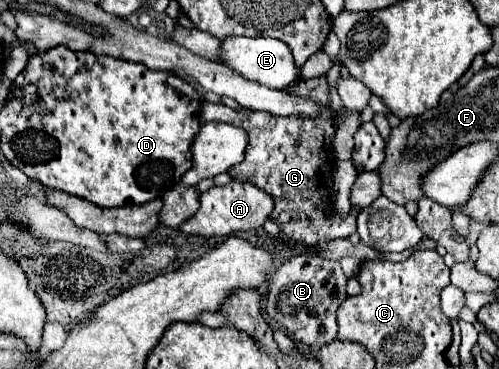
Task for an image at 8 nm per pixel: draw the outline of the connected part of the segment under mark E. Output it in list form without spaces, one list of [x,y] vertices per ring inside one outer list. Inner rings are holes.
[[[230,37],[220,43],[220,63],[230,67],[232,71],[240,73],[242,77],[264,83],[266,87],[276,87],[276,89],[286,89],[290,87],[296,77],[300,77],[300,71],[294,65],[290,47],[278,39],[268,39],[268,37]]]

